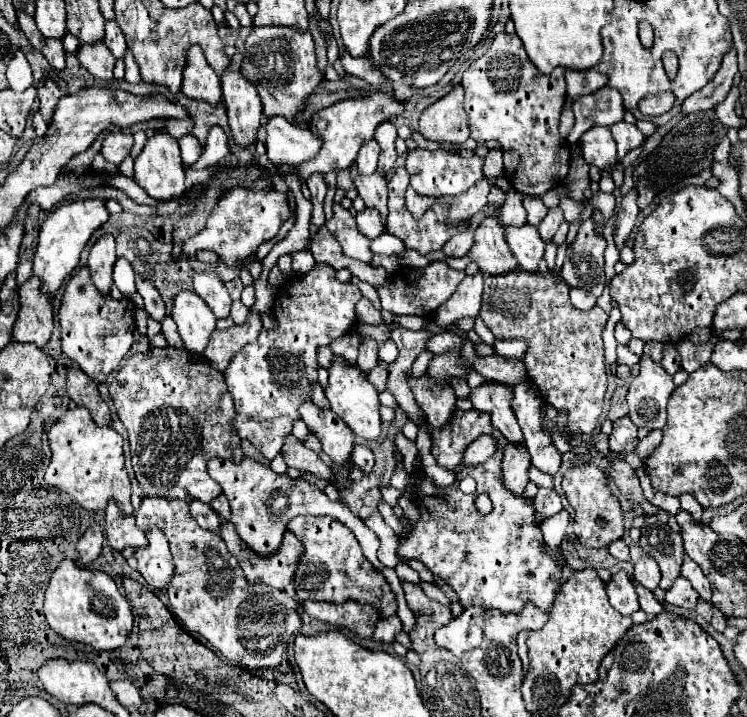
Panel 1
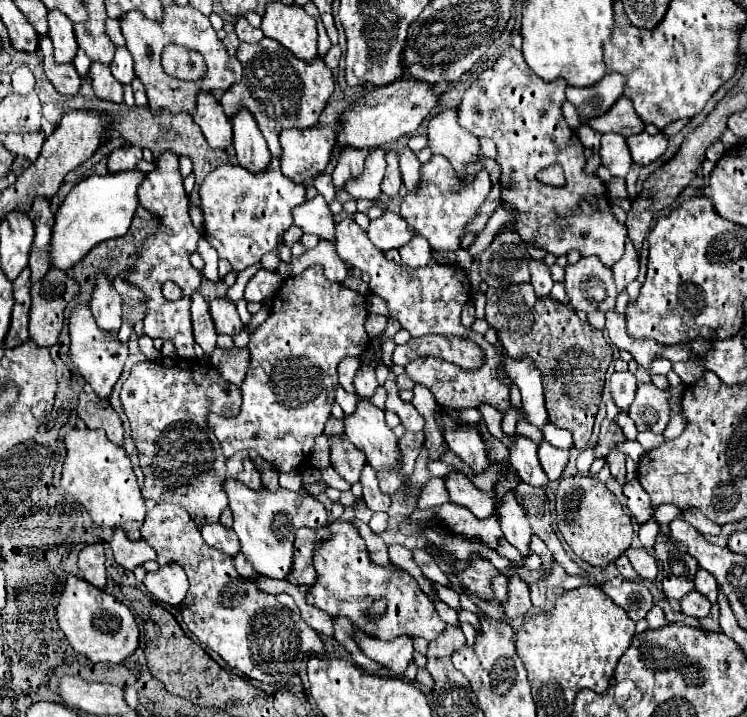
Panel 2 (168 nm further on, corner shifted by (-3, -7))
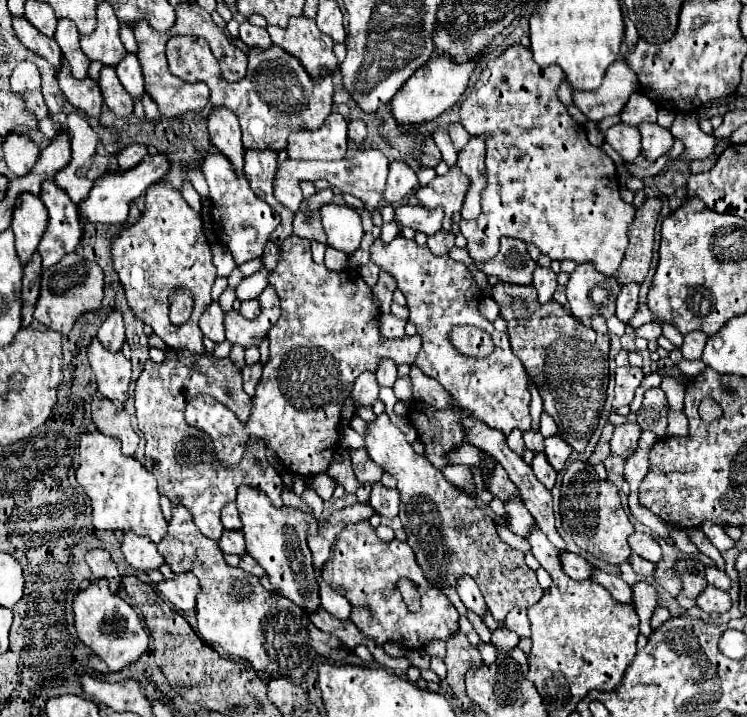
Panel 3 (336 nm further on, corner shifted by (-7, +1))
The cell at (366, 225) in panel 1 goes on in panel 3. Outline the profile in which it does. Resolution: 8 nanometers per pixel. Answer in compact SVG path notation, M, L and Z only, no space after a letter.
M411 204L397 206L395 218L391 222L383 222L381 226L381 240L391 242L395 236L401 234L405 226L431 236L441 230L441 210L421 210L421 206Z

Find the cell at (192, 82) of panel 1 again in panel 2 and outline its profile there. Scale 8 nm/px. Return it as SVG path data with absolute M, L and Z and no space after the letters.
M211 94L197 96L197 110L193 120L199 124L209 146L227 150L233 144L233 130L229 118L223 114L221 104Z

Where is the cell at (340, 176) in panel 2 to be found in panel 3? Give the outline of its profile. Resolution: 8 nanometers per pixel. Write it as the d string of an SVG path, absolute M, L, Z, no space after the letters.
M351 120L349 122L349 138L355 142L355 144L363 144L365 138L367 138L367 128L361 120Z

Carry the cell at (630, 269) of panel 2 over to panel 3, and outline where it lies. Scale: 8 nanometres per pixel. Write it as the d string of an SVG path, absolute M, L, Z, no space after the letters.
M629 282L629 284L621 286L621 292L617 296L617 316L625 324L629 322L629 318L637 310L637 294L639 294L639 284L637 282Z

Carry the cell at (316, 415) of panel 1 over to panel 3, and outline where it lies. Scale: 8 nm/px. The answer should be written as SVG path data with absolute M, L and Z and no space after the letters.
M363 448L351 450L349 454L351 454L353 470L355 470L355 476L357 476L359 482L369 482L369 484L373 484L373 482L381 480L381 474L383 474L381 466L377 466L377 464L365 454Z

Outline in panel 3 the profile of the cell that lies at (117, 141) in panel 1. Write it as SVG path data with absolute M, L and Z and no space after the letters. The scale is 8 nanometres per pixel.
M131 144L117 154L117 162L121 170L129 170L131 166L137 166L145 156L147 156L147 148L143 144Z

